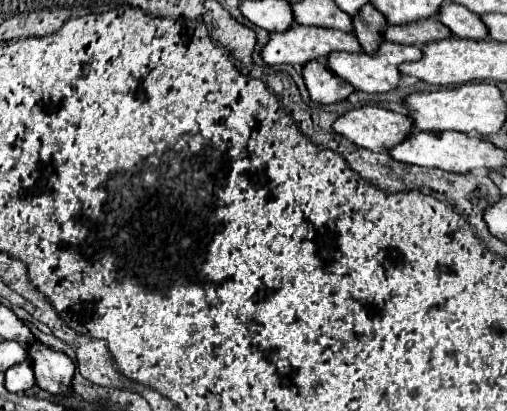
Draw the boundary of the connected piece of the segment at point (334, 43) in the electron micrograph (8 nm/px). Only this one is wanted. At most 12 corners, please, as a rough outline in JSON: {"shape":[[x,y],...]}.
{"shape":[[292,26],[270,32],[266,64],[304,66],[332,50],[360,52],[354,34]]}

